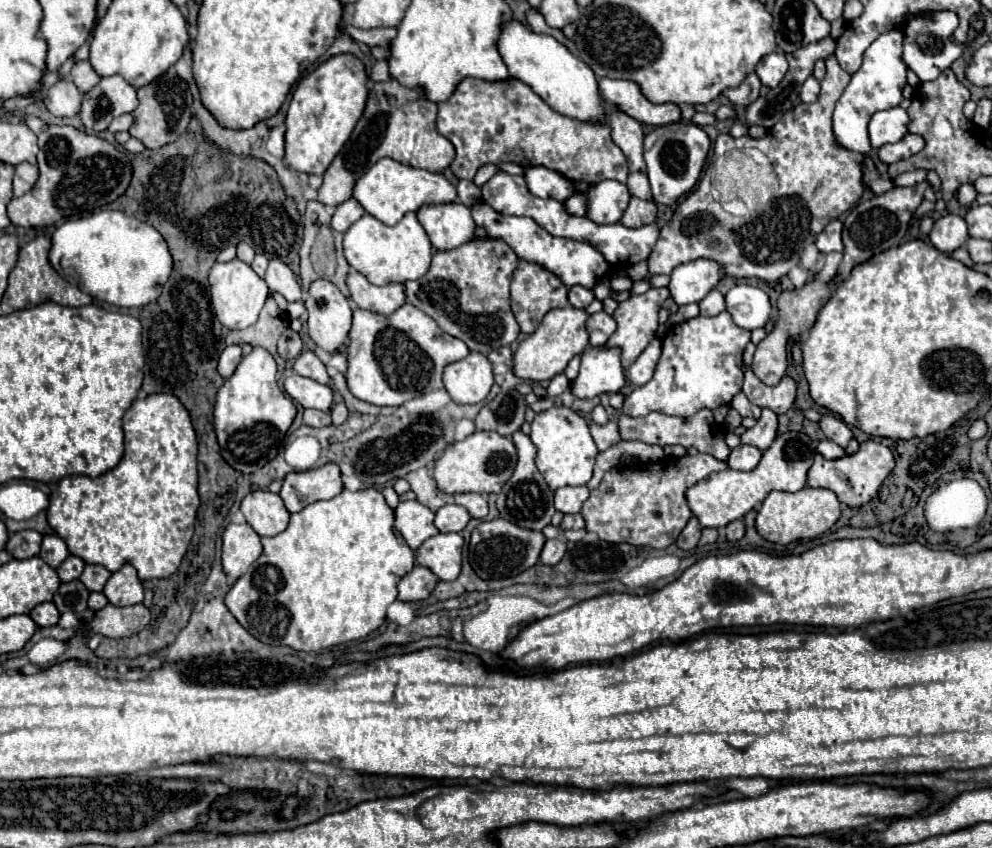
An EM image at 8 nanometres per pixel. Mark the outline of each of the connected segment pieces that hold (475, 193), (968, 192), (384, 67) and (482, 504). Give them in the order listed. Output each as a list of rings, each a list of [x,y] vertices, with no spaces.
[[[460,181],[458,183],[458,201],[466,207],[472,207],[482,199],[480,187],[476,187],[472,181]]]
[[[962,185],[960,189],[958,189],[958,203],[962,205],[962,207],[968,207],[968,205],[972,205],[972,201],[976,199],[976,191],[974,191],[974,187],[972,185]]]
[[[376,61],[374,67],[372,67],[370,77],[372,77],[372,81],[388,81],[388,79],[392,79],[390,71],[388,71],[388,63],[386,61]]]
[[[458,493],[458,495],[454,495],[454,503],[466,507],[468,513],[472,517],[478,517],[478,519],[486,517],[486,513],[488,513],[486,497],[480,493]]]

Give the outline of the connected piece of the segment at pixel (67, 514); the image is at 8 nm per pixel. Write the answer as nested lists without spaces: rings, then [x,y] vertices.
[[[154,393],[154,395],[148,395],[146,399],[136,399],[130,409],[124,413],[124,443],[126,443],[126,451],[124,451],[124,457],[122,461],[110,469],[108,473],[100,475],[100,477],[84,477],[84,475],[70,475],[70,477],[64,477],[58,487],[50,493],[50,507],[48,507],[48,523],[50,527],[66,541],[68,549],[72,555],[84,559],[86,563],[96,563],[96,565],[104,565],[108,571],[118,571],[124,563],[130,563],[136,567],[138,571],[138,577],[144,581],[144,579],[162,579],[162,577],[170,577],[178,567],[180,567],[180,561],[190,545],[190,539],[194,535],[194,519],[196,519],[196,511],[198,511],[198,505],[200,505],[200,497],[198,497],[198,463],[196,463],[196,455],[198,455],[198,441],[196,441],[196,431],[192,427],[192,421],[190,421],[190,413],[186,411],[186,407],[180,403],[180,399],[172,393]]]

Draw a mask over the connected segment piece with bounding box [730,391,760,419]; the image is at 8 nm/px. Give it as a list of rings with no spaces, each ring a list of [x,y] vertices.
[[[742,391],[734,395],[734,399],[732,399],[730,407],[734,407],[742,417],[756,417],[756,419],[760,417],[760,407],[752,405],[752,403],[748,401],[748,397],[746,397]]]

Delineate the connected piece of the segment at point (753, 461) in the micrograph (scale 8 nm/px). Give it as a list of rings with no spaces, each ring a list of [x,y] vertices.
[[[738,445],[736,449],[732,449],[728,457],[728,465],[730,469],[738,469],[738,471],[752,471],[758,465],[760,457],[762,457],[760,449],[752,445]]]

